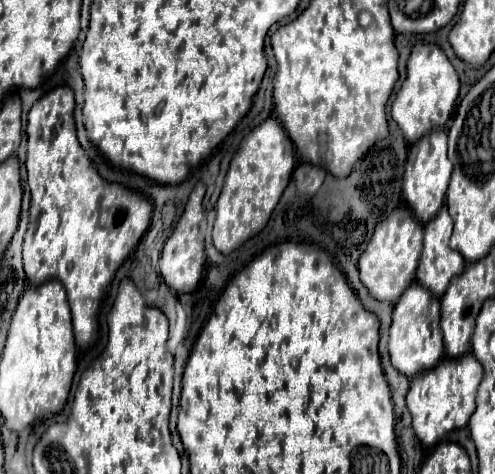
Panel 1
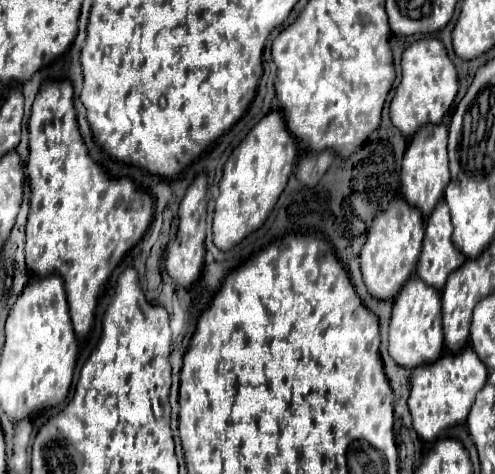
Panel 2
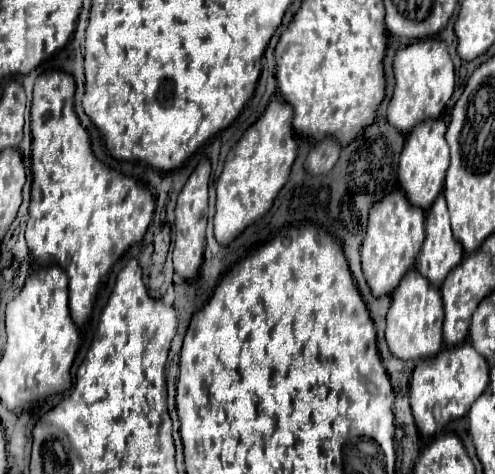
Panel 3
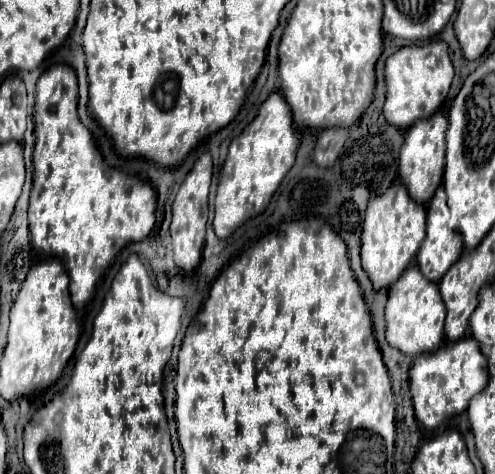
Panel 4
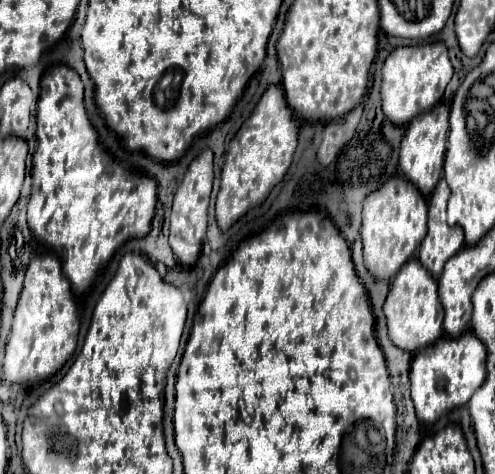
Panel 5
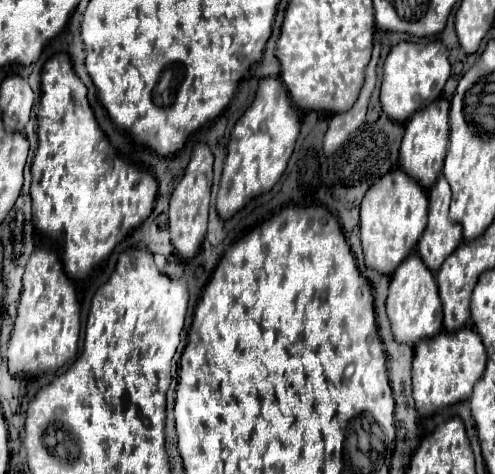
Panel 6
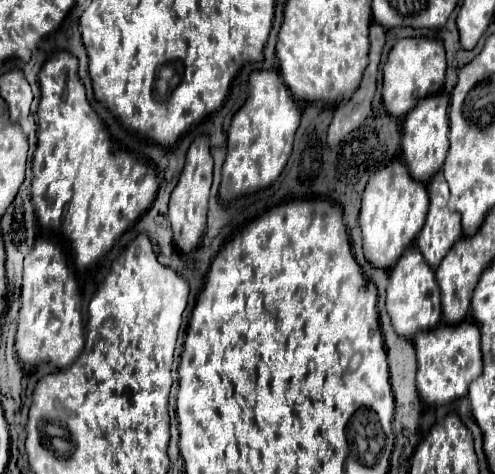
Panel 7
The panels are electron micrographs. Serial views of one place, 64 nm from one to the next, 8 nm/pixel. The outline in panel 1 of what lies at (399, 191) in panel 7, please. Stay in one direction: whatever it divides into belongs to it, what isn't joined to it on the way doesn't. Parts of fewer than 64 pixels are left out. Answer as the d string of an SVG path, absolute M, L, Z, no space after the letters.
M398 208L376 228L372 240L368 242L368 248L364 250L364 256L360 256L360 282L368 288L370 296L380 302L396 304L396 300L402 296L402 292L414 282L414 274L420 262L422 252L422 224L416 224L412 220L410 210Z

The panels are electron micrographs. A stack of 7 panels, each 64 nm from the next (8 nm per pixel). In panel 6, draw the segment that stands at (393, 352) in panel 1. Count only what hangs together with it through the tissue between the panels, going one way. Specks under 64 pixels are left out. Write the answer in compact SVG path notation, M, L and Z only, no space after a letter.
M412 252L392 274L390 278L390 292L386 300L386 314L392 322L394 340L400 344L416 346L418 342L432 338L444 330L442 326L442 304L438 296L438 286L434 274L424 268L424 262L416 252Z

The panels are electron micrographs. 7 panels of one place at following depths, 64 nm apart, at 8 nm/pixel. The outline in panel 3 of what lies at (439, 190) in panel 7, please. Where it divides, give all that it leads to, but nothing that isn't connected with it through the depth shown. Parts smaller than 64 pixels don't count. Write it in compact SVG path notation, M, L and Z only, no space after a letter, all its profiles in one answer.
M440 194L426 212L426 240L416 260L416 270L434 286L440 288L452 268L464 258L464 248L454 240L446 200Z

